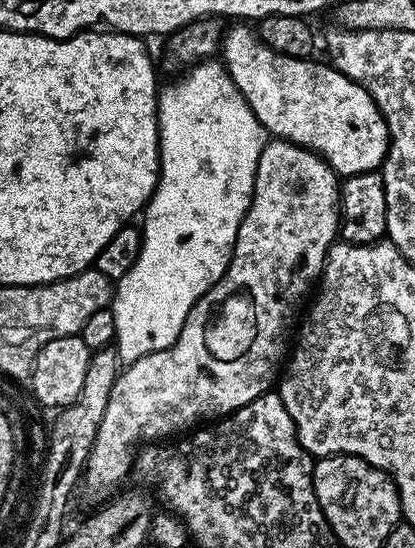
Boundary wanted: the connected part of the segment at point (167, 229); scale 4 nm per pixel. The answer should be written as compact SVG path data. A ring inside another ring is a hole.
M204 60L190 67L184 74L187 75L180 82L175 82L172 86L165 87L164 90L162 87L161 93L158 95L159 183L155 186L153 196L147 201L141 214L141 219L143 218L143 226L141 225L143 247L137 256L137 264L133 264L133 268L129 268L129 272L125 272L125 276L118 278L109 307L113 312L113 320L115 321L118 361L123 364L136 362L141 360L141 356L149 356L153 352L172 346L177 340L191 309L210 291L213 284L217 284L217 280L223 278L223 273L227 271L227 265L231 262L231 253L237 240L237 228L241 228L241 220L251 206L251 197L257 176L257 160L261 160L261 152L265 145L265 131L262 124L257 120L257 116L253 116L253 108L249 108L245 96L241 96L237 84L233 84L233 80L227 75L227 68L222 61Z

